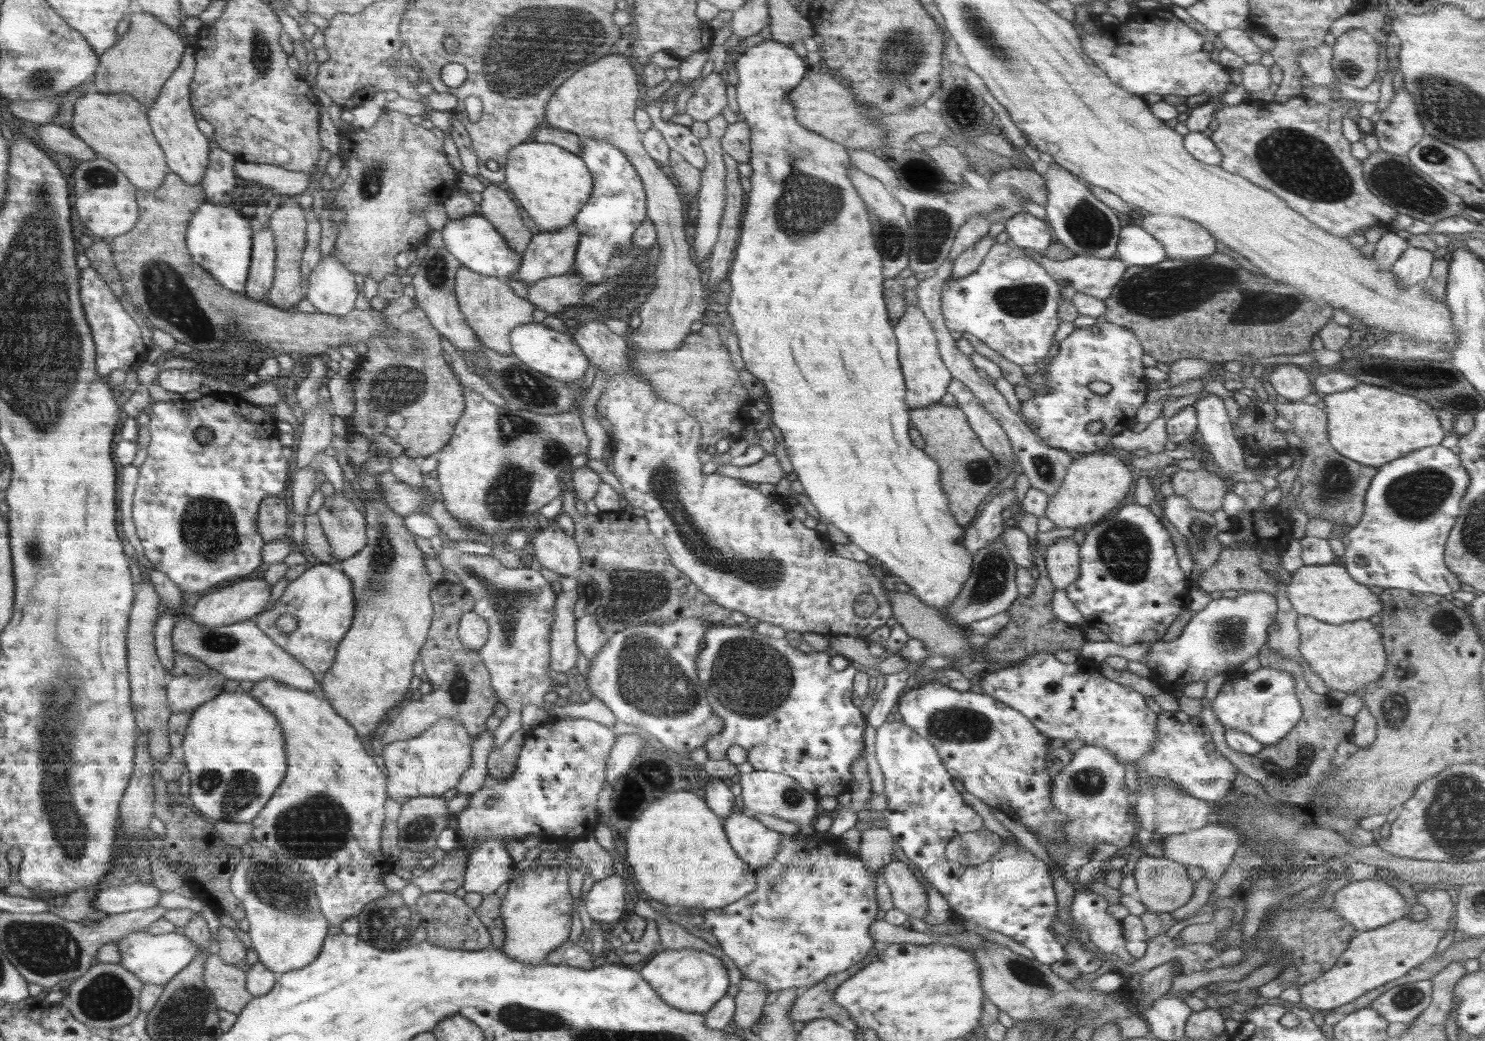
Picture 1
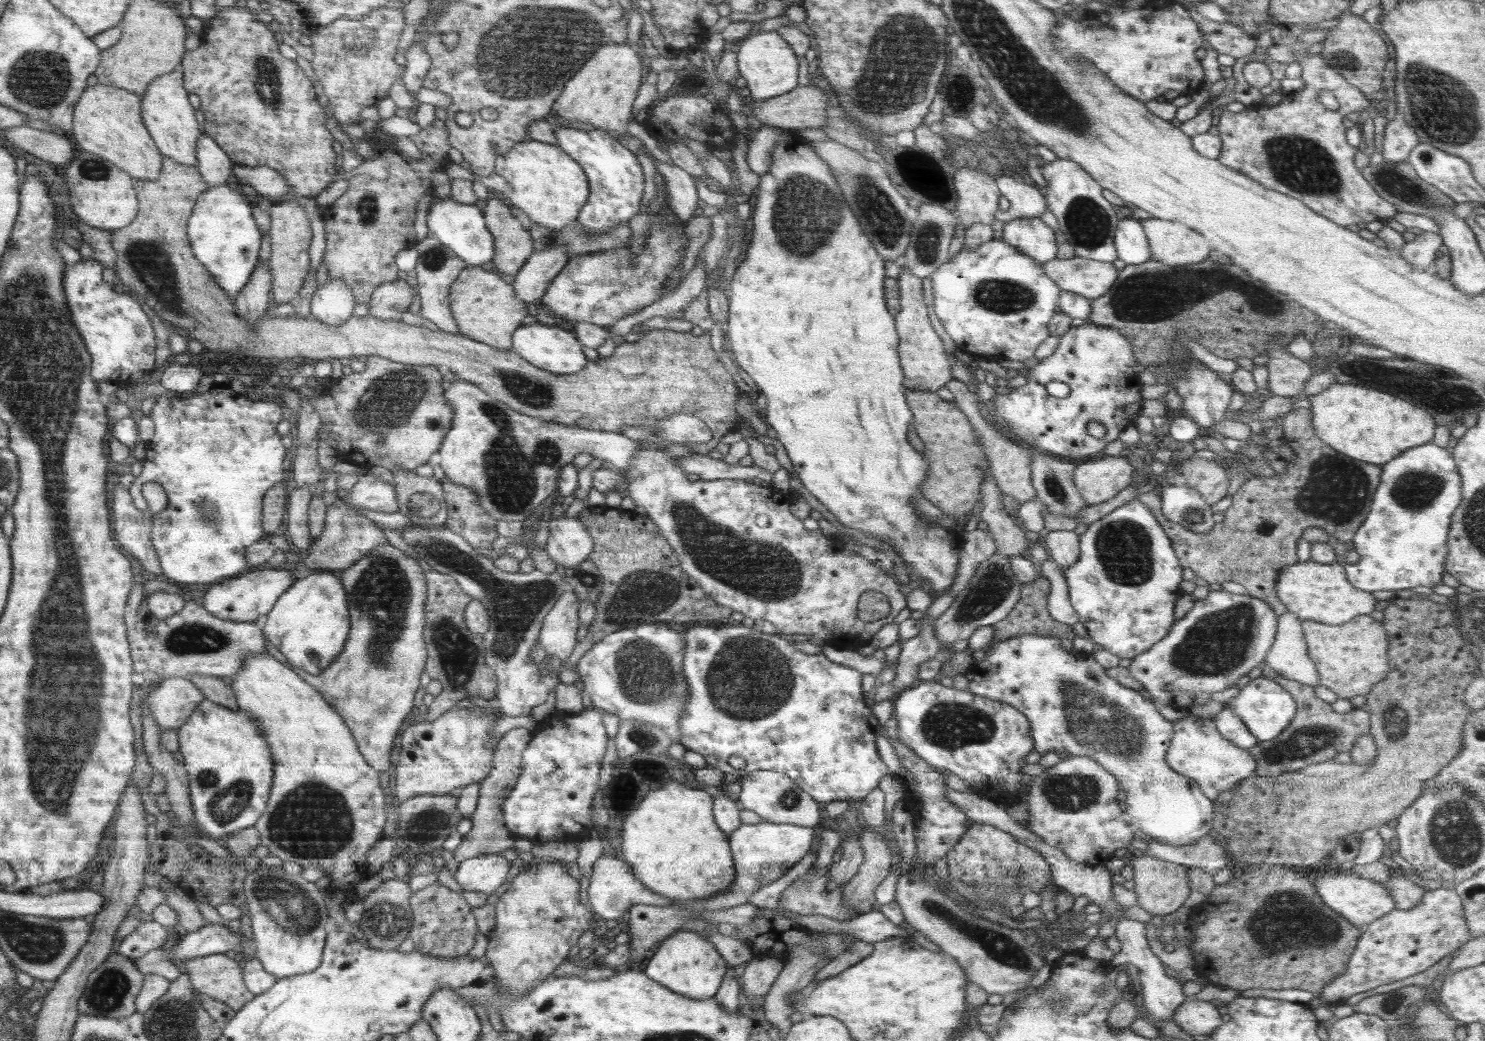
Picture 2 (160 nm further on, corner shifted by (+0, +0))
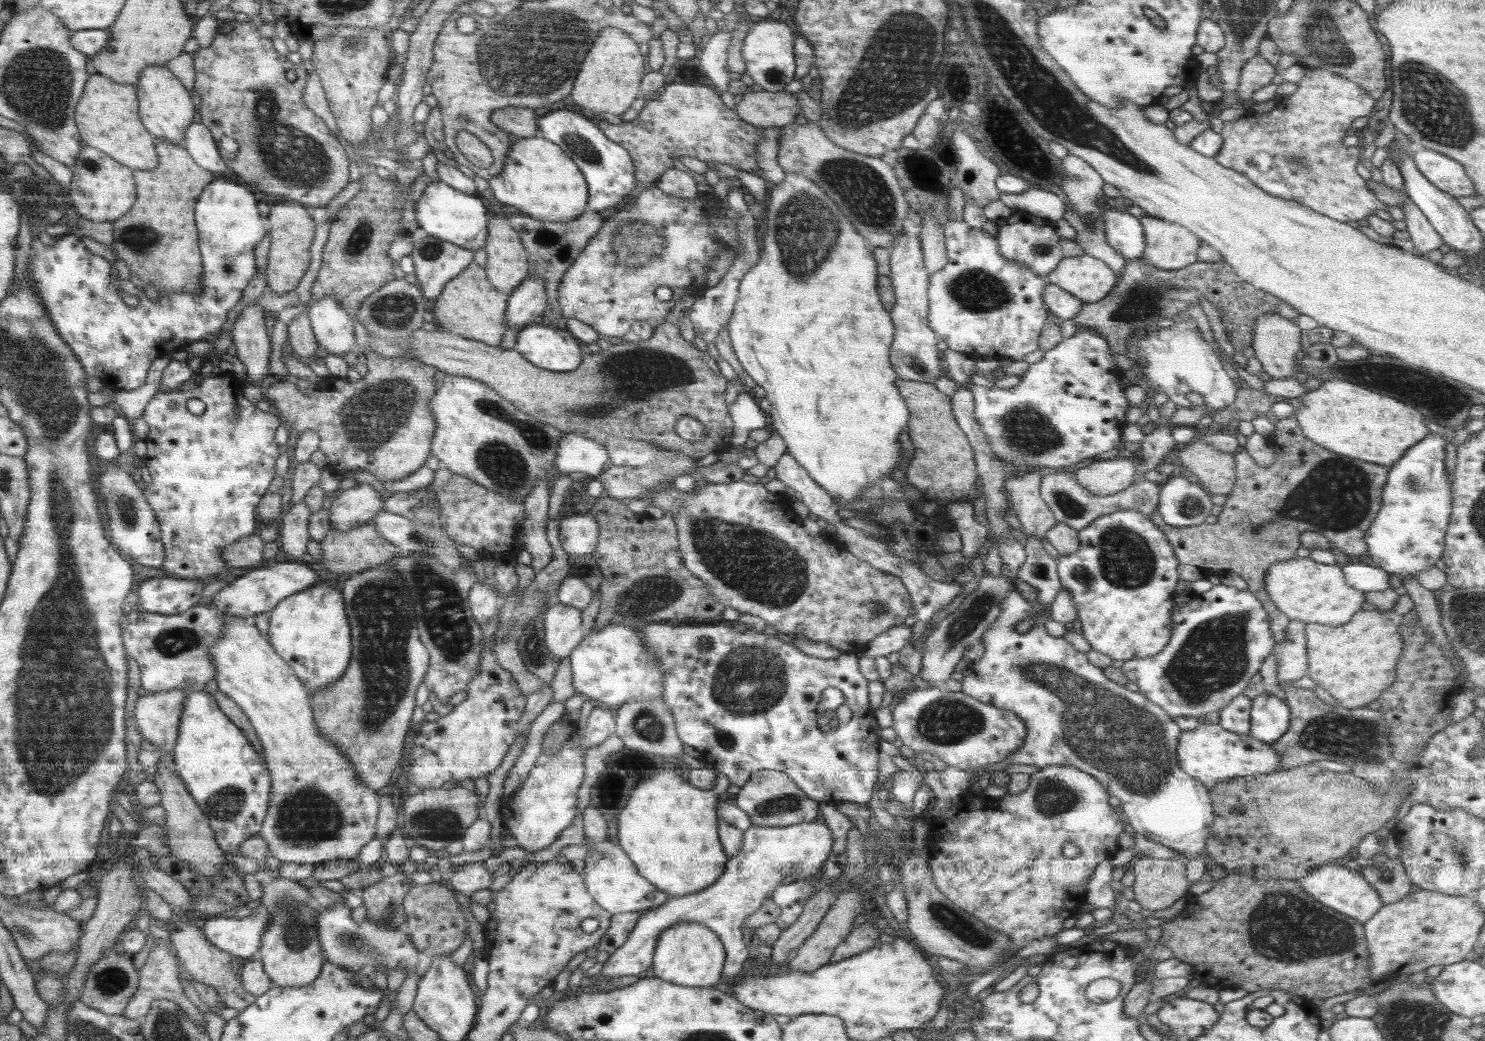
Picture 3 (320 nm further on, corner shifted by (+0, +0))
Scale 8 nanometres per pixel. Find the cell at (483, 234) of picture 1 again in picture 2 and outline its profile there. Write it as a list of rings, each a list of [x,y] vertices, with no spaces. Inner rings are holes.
[[[439,198],[427,212],[426,224],[428,231],[434,234],[437,245],[448,248],[451,253],[464,260],[470,266],[482,266],[492,262],[495,257],[495,236],[493,236],[487,224],[484,224],[482,210],[476,208],[476,204],[467,205],[454,199]]]

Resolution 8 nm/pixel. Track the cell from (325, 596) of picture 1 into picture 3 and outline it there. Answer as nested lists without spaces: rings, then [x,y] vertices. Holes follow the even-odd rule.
[[[319,582],[284,598],[271,610],[267,638],[272,638],[271,645],[280,650],[280,658],[292,667],[310,694],[335,684],[348,668],[352,648],[344,607],[343,594],[328,582]]]

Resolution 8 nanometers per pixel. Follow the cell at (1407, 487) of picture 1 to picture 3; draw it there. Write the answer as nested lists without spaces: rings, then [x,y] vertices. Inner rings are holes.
[[[1429,432],[1404,453],[1400,462],[1389,467],[1382,507],[1362,539],[1367,544],[1368,556],[1378,566],[1350,559],[1342,567],[1348,586],[1361,591],[1387,589],[1390,587],[1389,574],[1396,574],[1404,581],[1416,577],[1421,570],[1434,567],[1436,560],[1441,558],[1454,495],[1452,480],[1444,464],[1447,443],[1443,436]]]

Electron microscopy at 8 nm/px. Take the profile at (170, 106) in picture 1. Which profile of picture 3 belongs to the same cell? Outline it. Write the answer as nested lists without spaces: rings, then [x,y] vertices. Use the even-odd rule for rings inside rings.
[[[150,65],[139,74],[137,82],[139,114],[143,125],[155,138],[182,144],[187,126],[194,120],[196,107],[188,90],[166,65]]]

